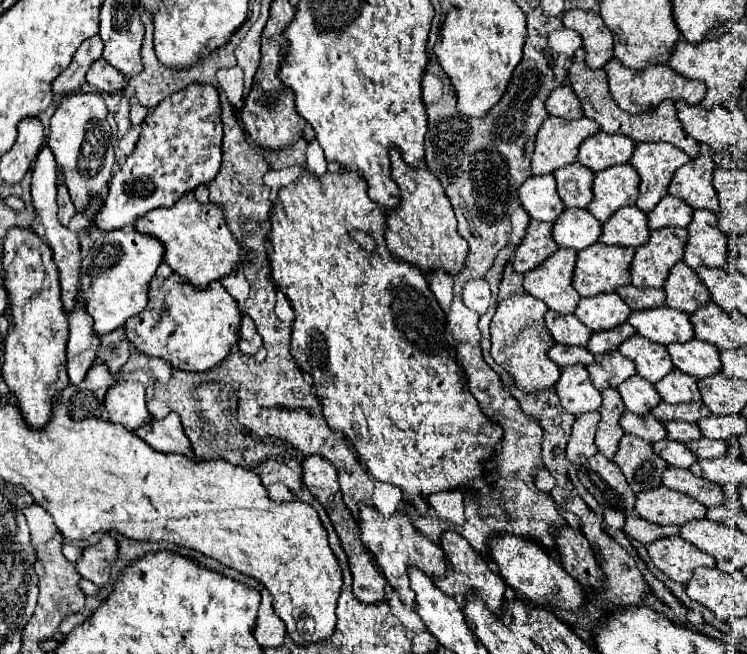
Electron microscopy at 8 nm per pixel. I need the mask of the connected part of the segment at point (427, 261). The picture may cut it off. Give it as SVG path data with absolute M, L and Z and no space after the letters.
M391 150L391 178L401 190L401 206L387 214L385 242L393 258L419 268L423 274L443 270L447 274L459 274L465 268L469 246L457 232L455 212L445 196L439 180L429 172L425 164L411 168L401 158L399 150Z

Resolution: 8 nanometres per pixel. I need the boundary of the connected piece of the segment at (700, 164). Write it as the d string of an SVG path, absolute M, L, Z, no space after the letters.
M701 144L699 158L691 160L675 172L669 184L669 194L685 200L695 210L709 210L719 214L719 200L713 188L713 170L715 162L711 160L709 146Z

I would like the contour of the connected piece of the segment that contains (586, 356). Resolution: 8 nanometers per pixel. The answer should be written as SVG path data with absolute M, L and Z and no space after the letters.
M555 344L549 350L549 358L559 368L567 368L567 366L575 366L575 364L589 366L595 360L595 356L589 354L587 348L581 348L581 346L563 346L563 344Z

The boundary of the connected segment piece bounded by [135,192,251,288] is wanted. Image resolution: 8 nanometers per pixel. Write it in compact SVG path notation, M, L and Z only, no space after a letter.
M193 192L185 194L185 198L177 202L177 206L157 208L141 216L135 222L135 228L143 234L153 234L155 238L159 238L165 244L163 260L171 266L175 274L187 278L197 288L209 286L211 282L229 276L239 266L249 264L251 258L251 252L243 248L227 228L227 222L221 214L221 206L201 204L197 202Z

